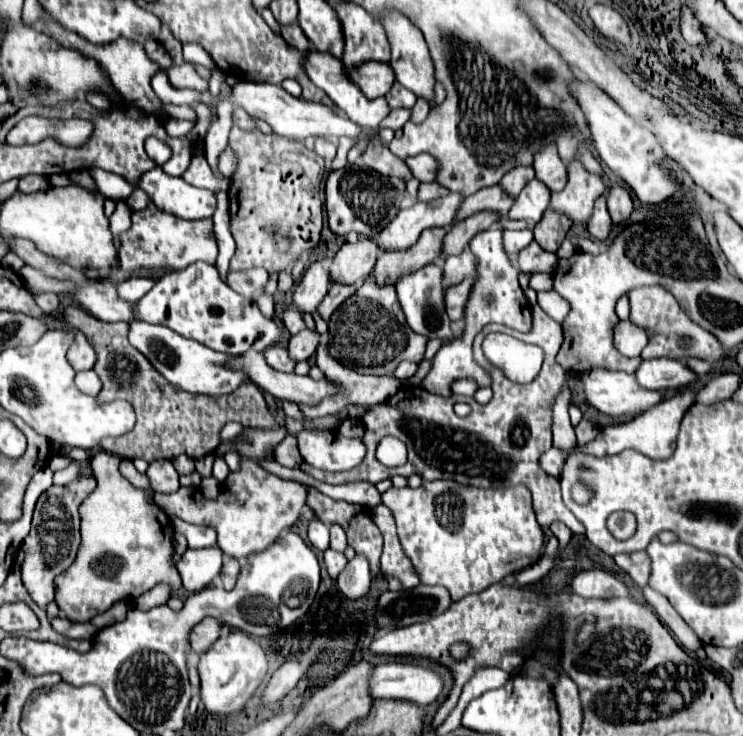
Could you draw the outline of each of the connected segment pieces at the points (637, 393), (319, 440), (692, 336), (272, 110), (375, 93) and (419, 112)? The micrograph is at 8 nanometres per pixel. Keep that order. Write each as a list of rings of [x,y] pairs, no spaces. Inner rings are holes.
[[[592,369],[588,373],[580,373],[580,381],[584,385],[586,401],[596,407],[600,413],[606,413],[614,421],[630,421],[636,415],[642,415],[646,409],[656,407],[660,401],[664,401],[664,395],[660,391],[646,391],[636,385],[634,375],[624,371],[606,371],[606,369]]]
[[[300,431],[296,435],[298,439],[298,449],[304,459],[304,463],[312,469],[320,471],[352,471],[364,461],[366,447],[358,439],[346,439],[338,431]]]
[[[660,285],[638,287],[638,289],[632,289],[628,293],[628,297],[630,297],[630,305],[632,305],[630,321],[652,331],[652,339],[650,339],[648,347],[642,351],[642,359],[698,357],[698,359],[718,361],[718,359],[722,359],[726,355],[726,351],[722,349],[722,345],[716,341],[714,335],[710,335],[708,331],[704,331],[702,327],[698,327],[696,323],[690,321],[690,317],[678,307],[674,295],[668,289],[664,289]]]
[[[240,81],[232,89],[232,103],[238,107],[244,107],[254,117],[264,119],[276,135],[282,135],[286,139],[304,141],[308,137],[360,137],[362,127],[352,123],[340,109],[332,109],[322,103],[312,103],[306,99],[296,99],[288,91],[284,91],[280,85],[268,85],[268,83],[252,83],[252,81]]]
[[[364,63],[358,69],[350,69],[350,75],[368,99],[384,97],[396,83],[396,75],[392,75],[388,63]]]
[[[418,97],[416,105],[414,105],[414,109],[412,109],[412,119],[410,119],[410,121],[414,121],[414,123],[422,123],[422,119],[428,115],[428,111],[430,111],[428,101],[426,101],[424,97]]]

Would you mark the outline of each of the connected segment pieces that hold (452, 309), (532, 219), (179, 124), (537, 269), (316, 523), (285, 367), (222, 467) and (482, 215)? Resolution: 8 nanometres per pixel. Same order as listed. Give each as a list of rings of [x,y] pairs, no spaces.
[[[476,277],[464,279],[464,283],[452,285],[446,291],[446,311],[452,321],[464,319],[464,307],[468,303],[468,295],[472,293],[472,283],[476,283]]]
[[[534,178],[524,187],[518,203],[512,205],[510,219],[522,219],[528,223],[538,223],[542,213],[550,204],[550,197],[551,192],[546,185]]]
[[[170,117],[168,121],[166,121],[166,131],[168,131],[168,135],[186,135],[186,133],[190,133],[192,129],[194,129],[194,125],[196,125],[196,121],[188,121],[188,119],[174,119],[174,117]]]
[[[532,241],[524,251],[520,251],[518,263],[524,273],[552,273],[556,271],[558,257],[550,251],[544,251],[536,241]]]
[[[320,519],[310,521],[310,525],[308,525],[308,541],[310,541],[316,549],[320,549],[320,551],[326,551],[326,549],[328,549],[328,541],[330,541],[328,527],[326,527]]]
[[[270,347],[268,351],[264,351],[264,359],[266,363],[282,373],[294,373],[296,361],[288,355],[288,351],[284,347]]]
[[[216,457],[216,461],[214,461],[214,477],[216,477],[220,483],[224,483],[228,475],[230,475],[230,469],[228,469],[226,461],[224,461],[222,457]]]
[[[478,211],[476,215],[470,215],[468,219],[462,219],[458,223],[452,225],[452,229],[448,231],[448,235],[444,237],[444,249],[442,249],[442,259],[448,255],[456,255],[462,253],[462,249],[470,243],[470,239],[492,227],[494,223],[498,223],[502,217],[496,215],[494,211]]]

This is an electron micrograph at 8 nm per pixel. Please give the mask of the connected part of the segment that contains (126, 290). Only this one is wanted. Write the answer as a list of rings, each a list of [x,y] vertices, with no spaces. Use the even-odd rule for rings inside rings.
[[[132,278],[128,281],[124,281],[118,285],[118,291],[120,291],[120,297],[122,299],[128,299],[128,301],[138,301],[142,299],[154,285],[153,279],[148,278]]]

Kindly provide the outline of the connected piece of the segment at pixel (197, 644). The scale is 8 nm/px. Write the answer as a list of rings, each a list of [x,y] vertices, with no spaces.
[[[200,621],[190,633],[192,651],[198,655],[208,651],[216,643],[216,639],[220,637],[220,627],[222,627],[220,621]]]

